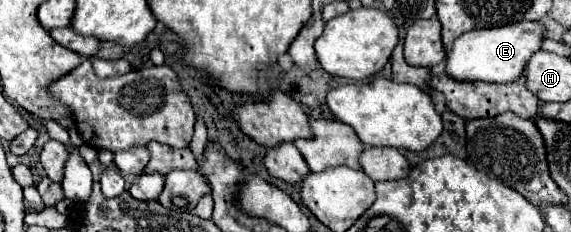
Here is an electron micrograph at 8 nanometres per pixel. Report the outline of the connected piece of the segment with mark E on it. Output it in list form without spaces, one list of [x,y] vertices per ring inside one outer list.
[[[519,21],[495,29],[475,29],[461,35],[447,55],[447,75],[457,81],[491,81],[511,83],[523,75],[523,69],[533,53],[541,49],[545,27],[539,21]]]

